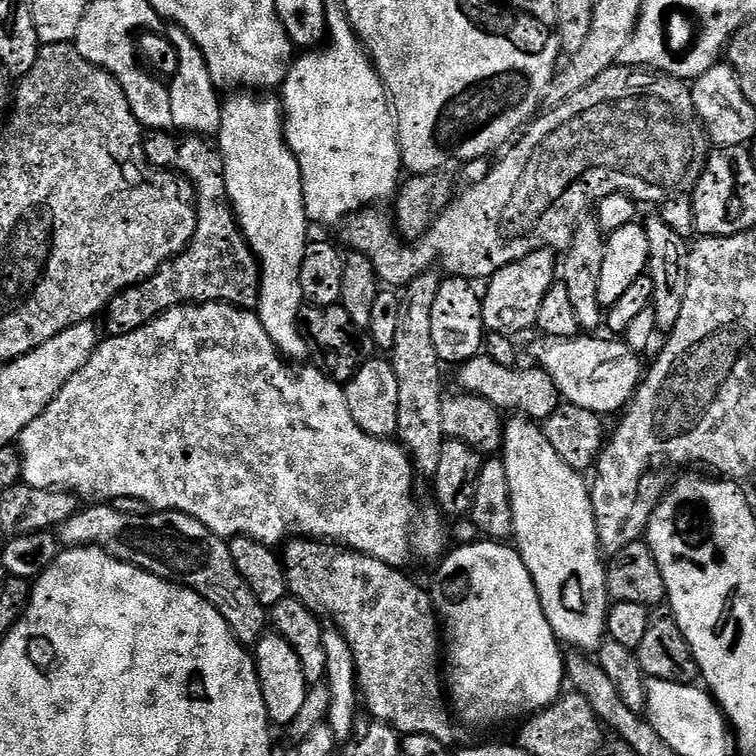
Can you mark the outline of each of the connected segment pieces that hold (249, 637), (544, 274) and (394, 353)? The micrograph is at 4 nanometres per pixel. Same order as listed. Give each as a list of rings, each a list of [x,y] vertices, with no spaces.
[[[88,506],[71,516],[66,523],[59,525],[58,539],[61,545],[104,548],[122,562],[134,564],[158,578],[171,580],[174,584],[189,588],[191,592],[197,592],[203,600],[218,609],[237,640],[245,646],[255,646],[266,635],[267,628],[264,627],[269,627],[270,624],[269,609],[261,606],[258,598],[254,598],[250,586],[246,586],[242,574],[238,574],[238,566],[234,566],[234,558],[230,558],[228,540],[225,537],[215,536],[209,528],[202,526],[202,522],[181,512],[152,510],[147,513],[149,516],[139,516],[136,512],[119,512],[116,508],[119,507]]]
[[[551,251],[535,252],[510,266],[502,266],[487,281],[482,292],[482,318],[489,333],[497,332],[503,336],[519,337],[519,332],[536,328],[538,310],[542,310],[542,298],[558,280],[558,260]]]
[[[429,270],[414,277],[403,289],[400,296],[402,318],[398,326],[398,338],[394,338],[394,346],[390,349],[390,363],[398,378],[398,440],[412,457],[415,471],[419,475],[421,472],[425,478],[436,475],[438,454],[442,454],[446,439],[442,426],[440,392],[442,361],[438,350],[434,350],[434,337],[430,335],[430,310],[434,310],[434,298],[441,283],[441,277]]]

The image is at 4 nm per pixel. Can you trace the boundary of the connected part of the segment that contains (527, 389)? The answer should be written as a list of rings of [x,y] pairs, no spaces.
[[[481,354],[459,365],[458,372],[459,387],[463,391],[486,398],[486,402],[490,402],[495,408],[501,410],[509,408],[509,413],[519,414],[530,420],[537,422],[548,420],[550,414],[554,414],[554,410],[558,410],[562,402],[558,386],[554,386],[554,378],[550,378],[550,374],[546,374],[539,366],[507,368],[494,362],[486,354]]]

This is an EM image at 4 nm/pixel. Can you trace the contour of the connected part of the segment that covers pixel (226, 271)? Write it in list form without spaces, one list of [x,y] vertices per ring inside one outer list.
[[[152,130],[145,135],[144,153],[153,168],[178,172],[190,181],[196,192],[196,229],[194,238],[183,252],[161,264],[153,276],[147,276],[139,284],[131,284],[125,292],[112,299],[106,309],[108,324],[113,333],[133,332],[156,320],[164,312],[177,308],[180,304],[218,304],[227,302],[235,308],[256,310],[260,307],[260,262],[252,252],[248,239],[236,221],[232,202],[228,197],[224,181],[224,162],[217,145],[211,139],[195,134],[181,134],[176,130]]]

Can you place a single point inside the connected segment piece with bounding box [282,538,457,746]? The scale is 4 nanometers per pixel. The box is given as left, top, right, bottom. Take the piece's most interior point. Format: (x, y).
(391, 625)

